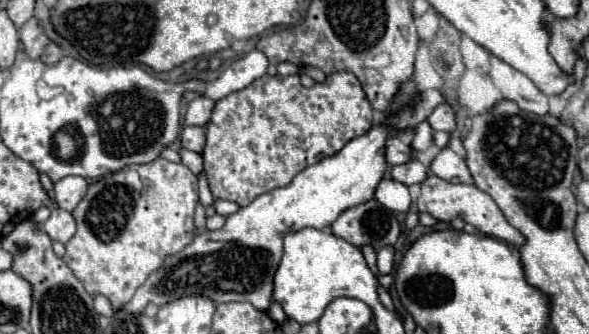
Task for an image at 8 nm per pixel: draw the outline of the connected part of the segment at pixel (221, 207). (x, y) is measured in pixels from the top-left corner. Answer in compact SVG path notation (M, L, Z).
M217 200L215 204L215 210L217 210L217 214L221 214L221 216L231 216L231 214L235 214L241 206L237 204L237 202L231 202L231 200Z

